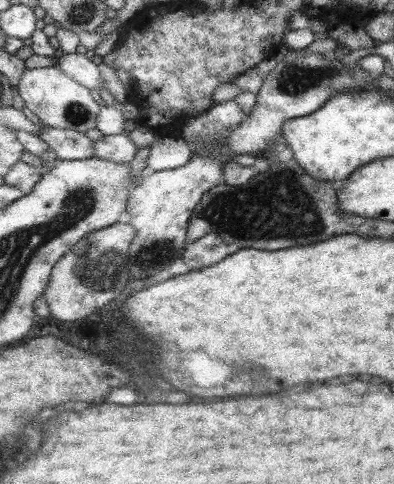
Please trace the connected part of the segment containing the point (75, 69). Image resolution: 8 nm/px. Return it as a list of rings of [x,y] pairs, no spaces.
[[[59,53],[53,58],[57,59],[55,64],[57,68],[60,68],[73,80],[79,81],[83,86],[90,90],[103,88],[101,87],[101,72],[99,72],[98,64],[95,64],[91,54]]]

